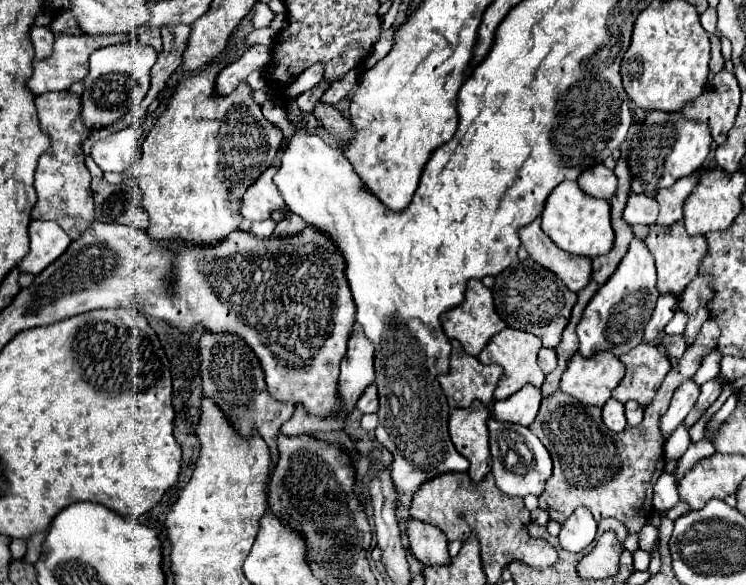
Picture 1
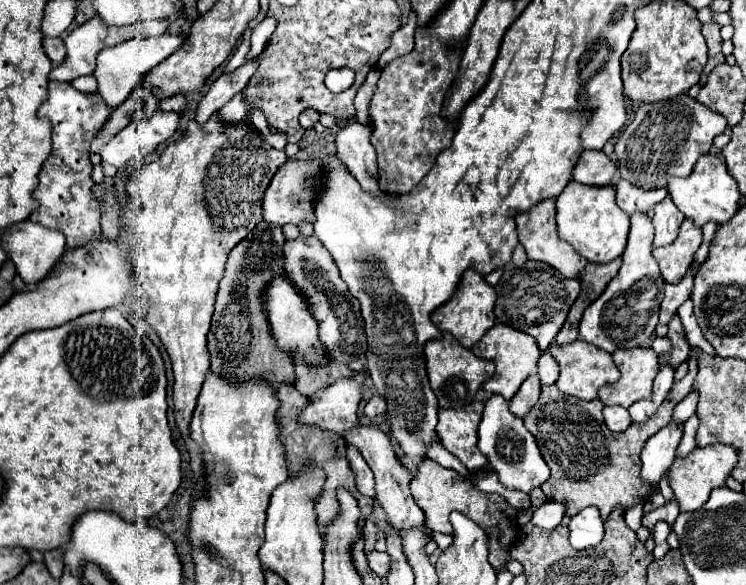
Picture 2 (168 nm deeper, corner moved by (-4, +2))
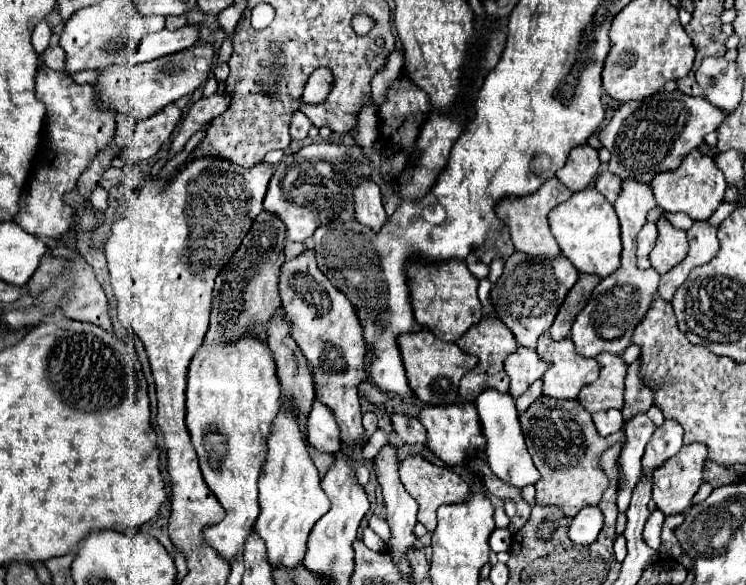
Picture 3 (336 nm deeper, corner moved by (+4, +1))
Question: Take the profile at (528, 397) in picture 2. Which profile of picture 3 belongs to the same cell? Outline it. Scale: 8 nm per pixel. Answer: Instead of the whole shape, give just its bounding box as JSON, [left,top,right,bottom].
[505,347,549,399]

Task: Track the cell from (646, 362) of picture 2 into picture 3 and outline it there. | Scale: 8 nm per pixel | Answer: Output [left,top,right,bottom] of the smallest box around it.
[577,353,627,413]

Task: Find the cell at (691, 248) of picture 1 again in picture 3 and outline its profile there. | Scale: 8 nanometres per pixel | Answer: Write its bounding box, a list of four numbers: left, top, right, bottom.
[649,219,689,275]

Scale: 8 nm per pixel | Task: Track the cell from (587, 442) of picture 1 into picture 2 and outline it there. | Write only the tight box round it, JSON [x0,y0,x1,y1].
[523,346,701,522]

